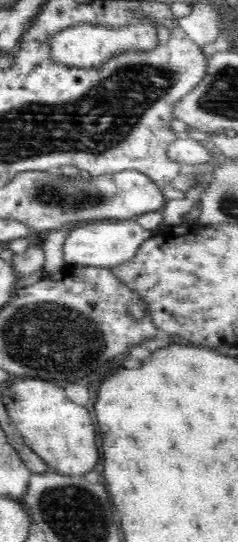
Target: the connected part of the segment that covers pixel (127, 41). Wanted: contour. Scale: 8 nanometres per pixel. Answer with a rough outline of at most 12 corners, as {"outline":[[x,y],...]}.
{"outline":[[72,23],[48,35],[56,65],[96,68],[154,50],[153,26]]}

